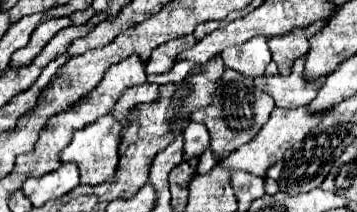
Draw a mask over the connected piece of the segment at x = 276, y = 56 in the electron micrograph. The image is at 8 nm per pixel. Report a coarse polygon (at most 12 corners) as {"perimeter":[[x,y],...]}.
{"perimeter":[[327,20],[269,38],[279,74],[291,74],[293,62],[309,52],[309,38]]}

